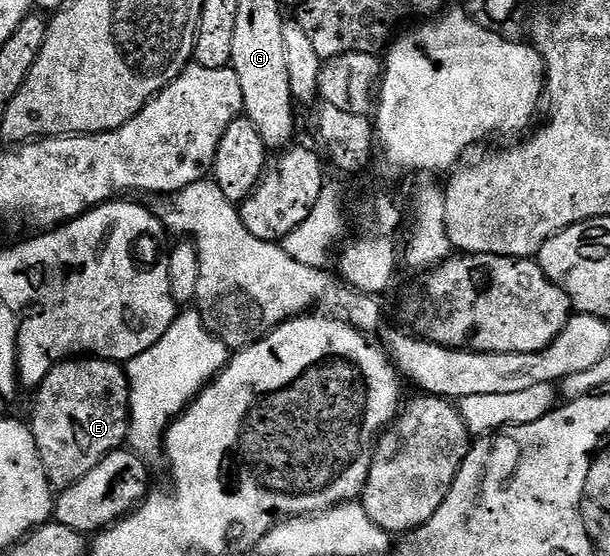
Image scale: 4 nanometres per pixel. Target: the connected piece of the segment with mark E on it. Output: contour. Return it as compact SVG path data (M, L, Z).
M100 357L64 360L48 371L33 397L34 410L28 416L28 424L36 439L36 451L40 451L46 478L55 490L72 487L72 483L84 479L100 459L127 444L130 436L130 380L119 362L103 361Z

